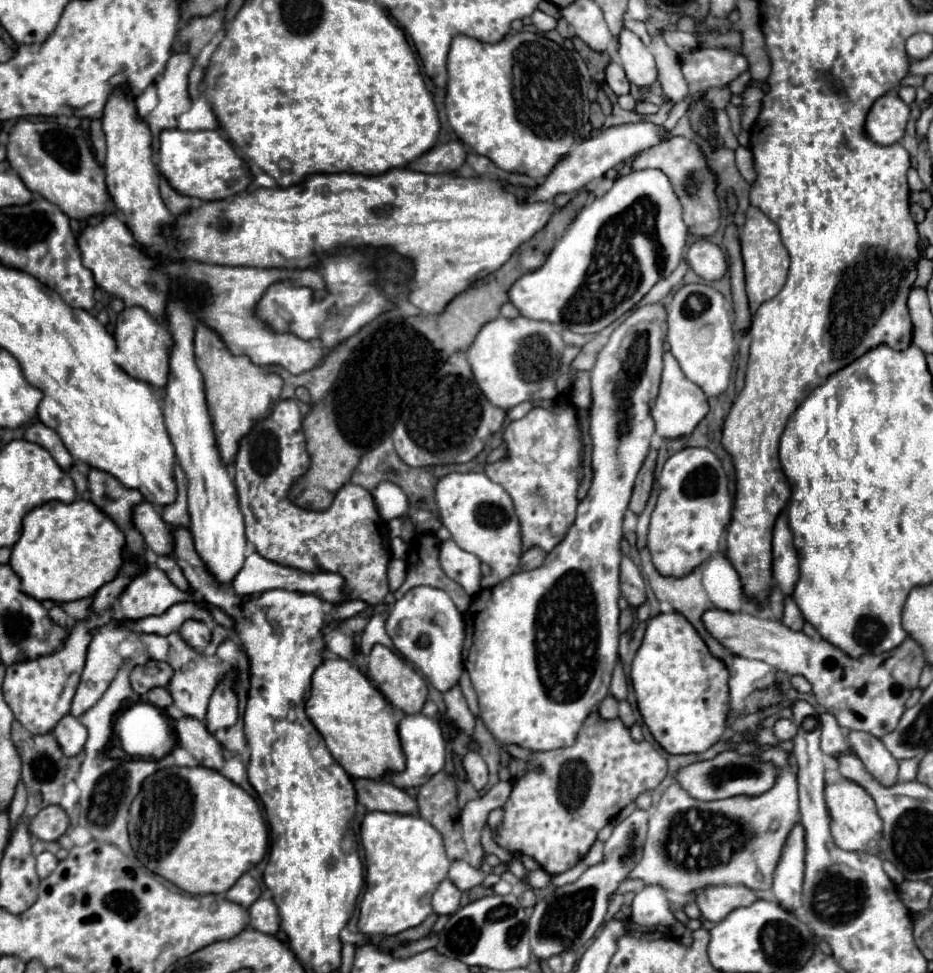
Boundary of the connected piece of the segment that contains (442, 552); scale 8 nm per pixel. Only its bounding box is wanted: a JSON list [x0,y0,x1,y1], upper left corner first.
[439,539,481,595]

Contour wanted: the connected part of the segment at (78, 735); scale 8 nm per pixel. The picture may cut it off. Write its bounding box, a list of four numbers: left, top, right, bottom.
[53,715,87,757]

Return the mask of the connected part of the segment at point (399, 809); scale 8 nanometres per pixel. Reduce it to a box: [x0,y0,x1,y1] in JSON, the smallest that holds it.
[305,657,417,815]

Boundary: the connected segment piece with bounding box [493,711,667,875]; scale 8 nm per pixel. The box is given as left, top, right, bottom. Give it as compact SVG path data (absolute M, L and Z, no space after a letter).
M593 711L571 747L529 751L507 745L511 757L527 763L525 775L513 779L513 791L503 805L503 821L493 839L509 853L533 857L549 875L577 865L595 843L597 833L643 791L653 791L667 775L667 761L649 741L633 741L623 721L601 719Z

